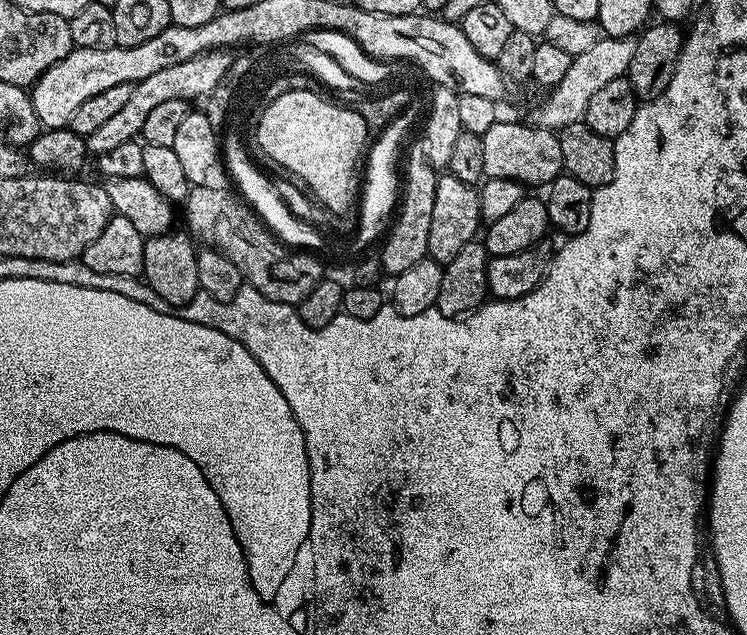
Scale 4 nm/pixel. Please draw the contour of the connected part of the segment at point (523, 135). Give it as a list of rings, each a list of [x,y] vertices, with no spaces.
[[[497,119],[490,130],[486,130],[482,150],[486,154],[485,177],[517,180],[519,184],[551,185],[565,171],[564,151],[560,136],[551,128],[538,128],[531,122],[515,124],[512,120]]]

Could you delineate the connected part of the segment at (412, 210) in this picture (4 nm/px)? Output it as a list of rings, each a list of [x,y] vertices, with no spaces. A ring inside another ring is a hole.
[[[416,146],[408,156],[408,169],[405,167],[402,172],[402,195],[399,197],[394,223],[386,236],[388,241],[385,242],[380,256],[378,255],[378,263],[387,275],[389,272],[389,277],[401,276],[406,270],[410,270],[410,266],[422,262],[428,256],[428,239],[431,219],[434,218],[434,192],[437,179],[437,169],[432,167],[424,154],[423,147]]]

